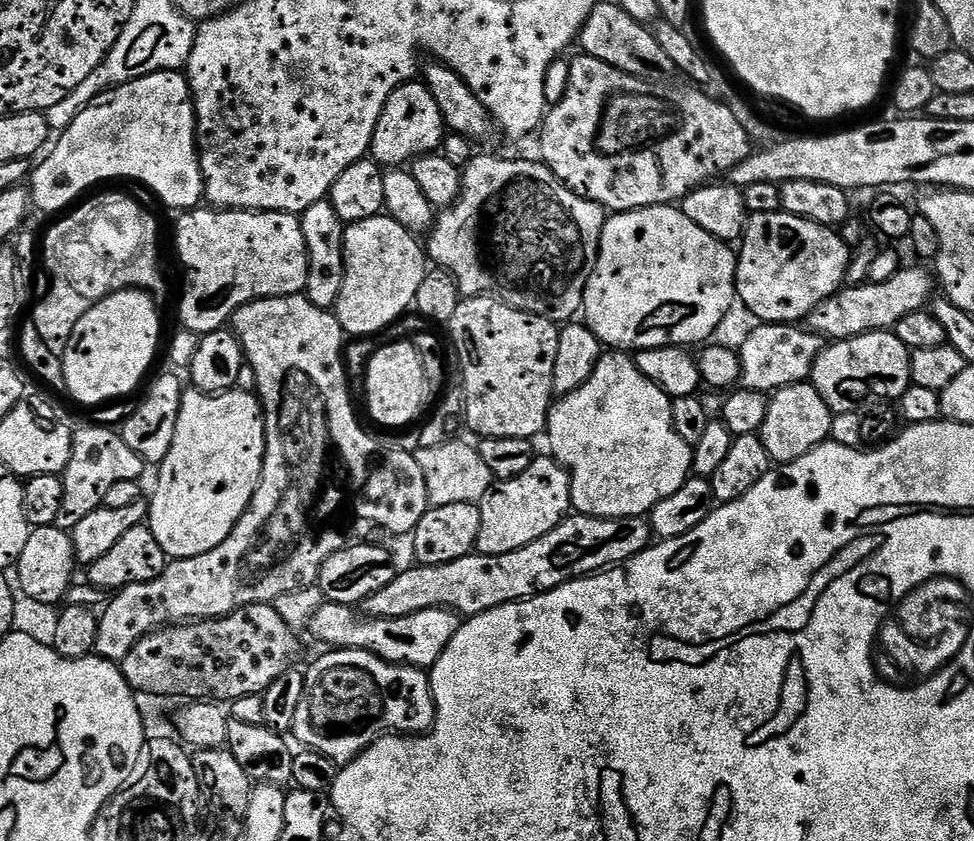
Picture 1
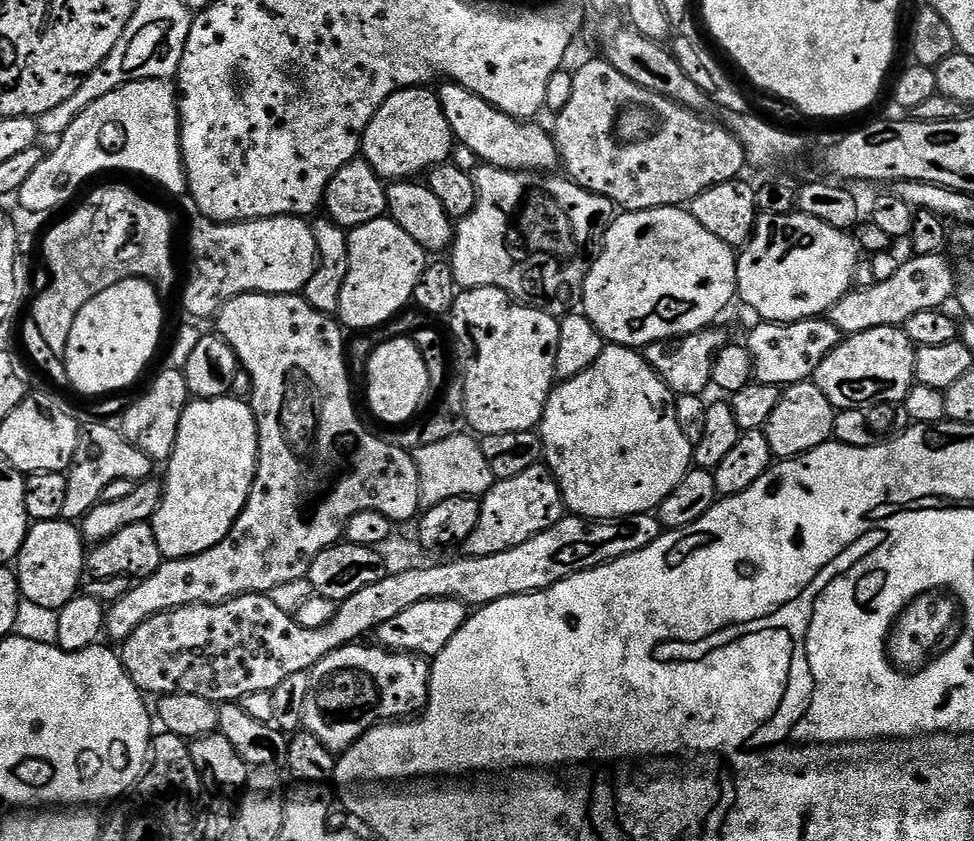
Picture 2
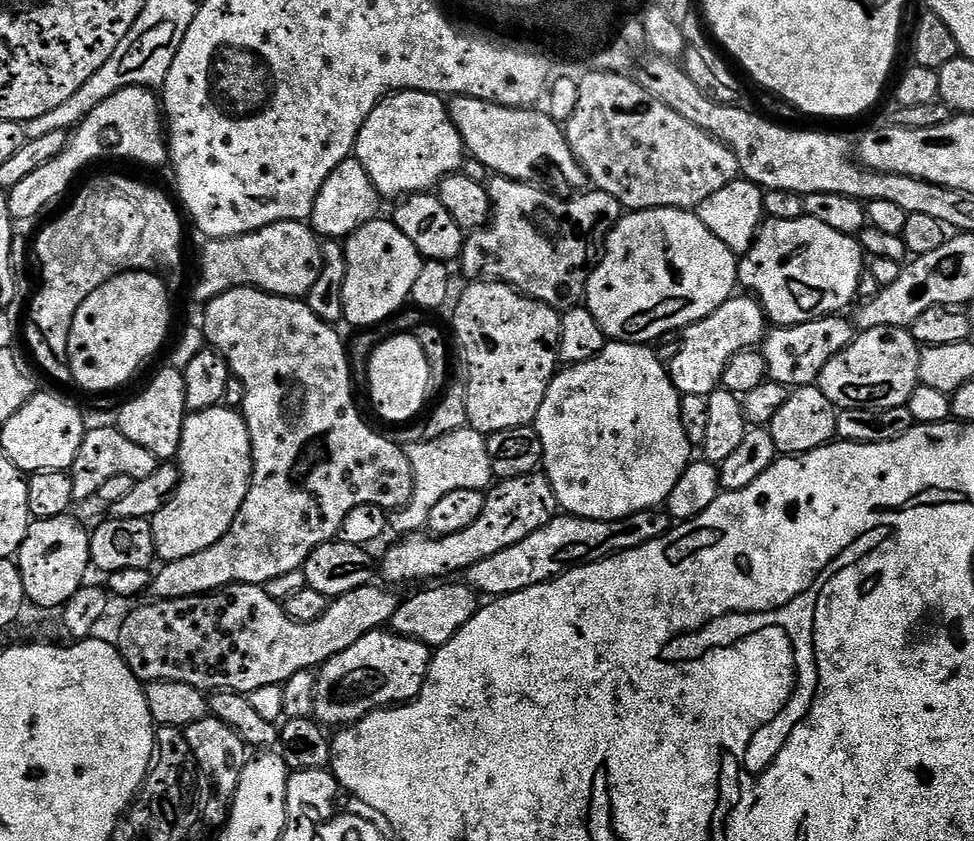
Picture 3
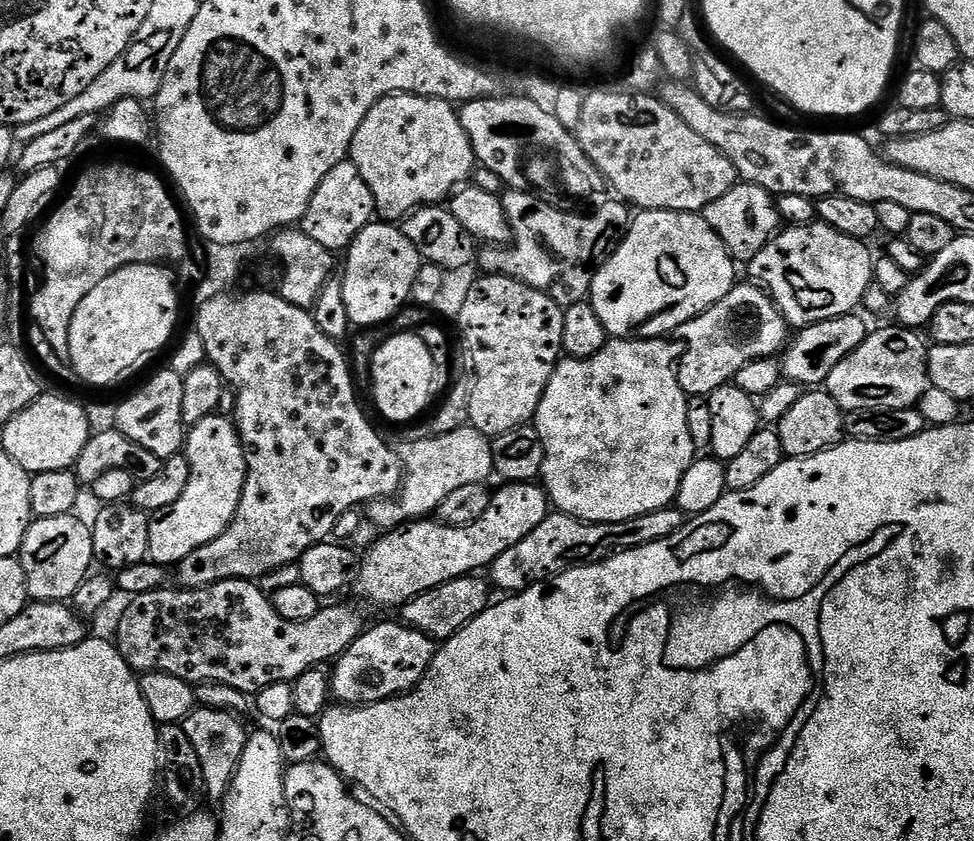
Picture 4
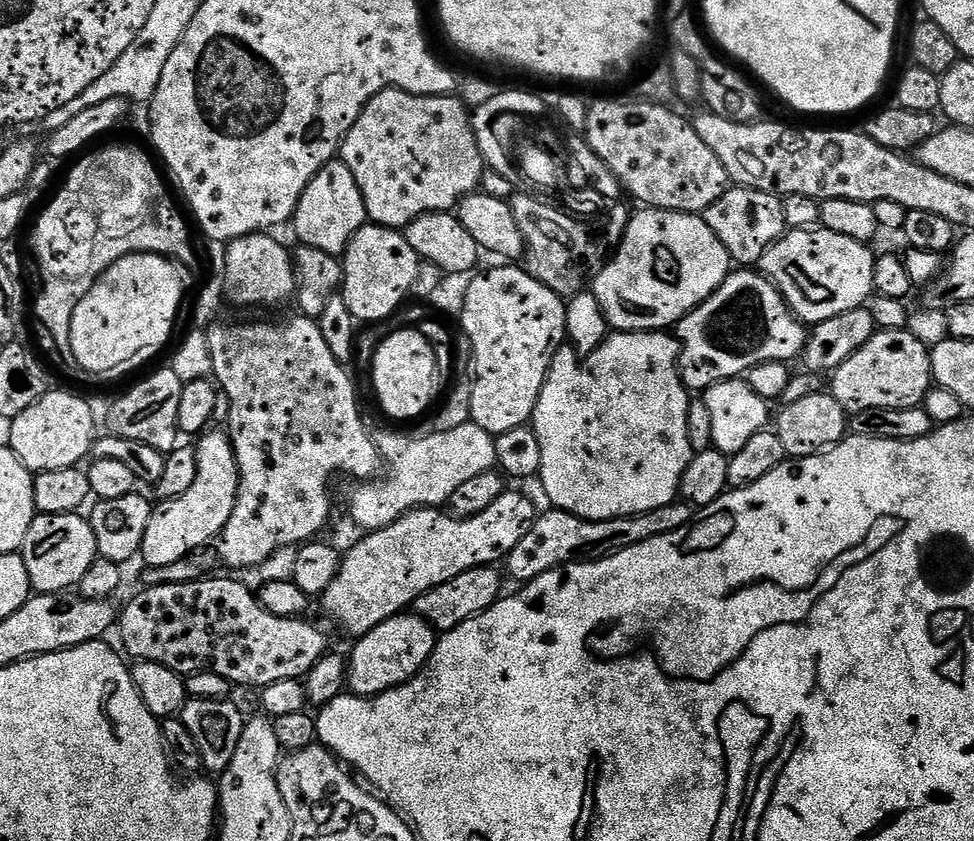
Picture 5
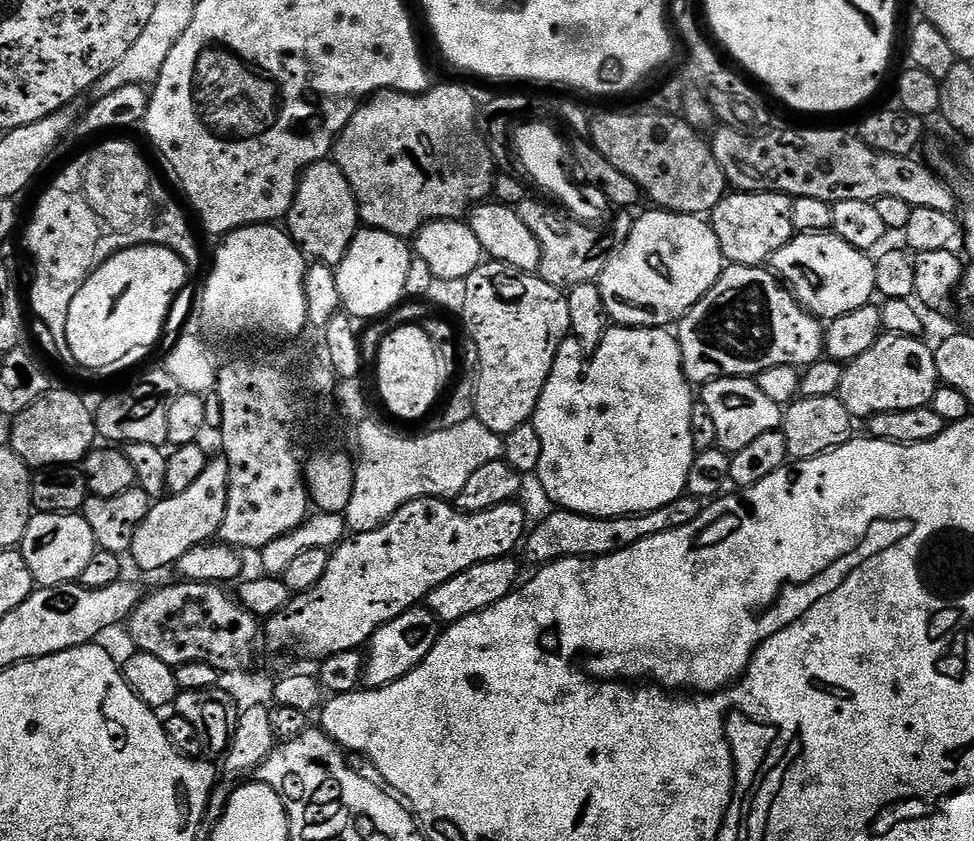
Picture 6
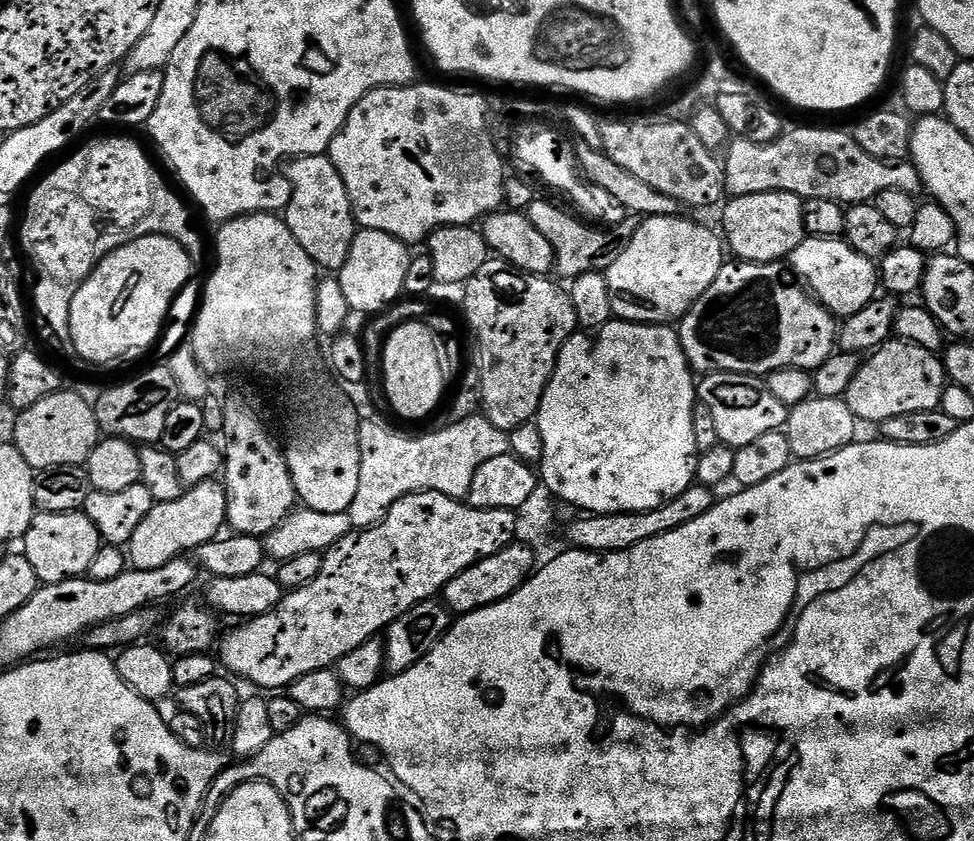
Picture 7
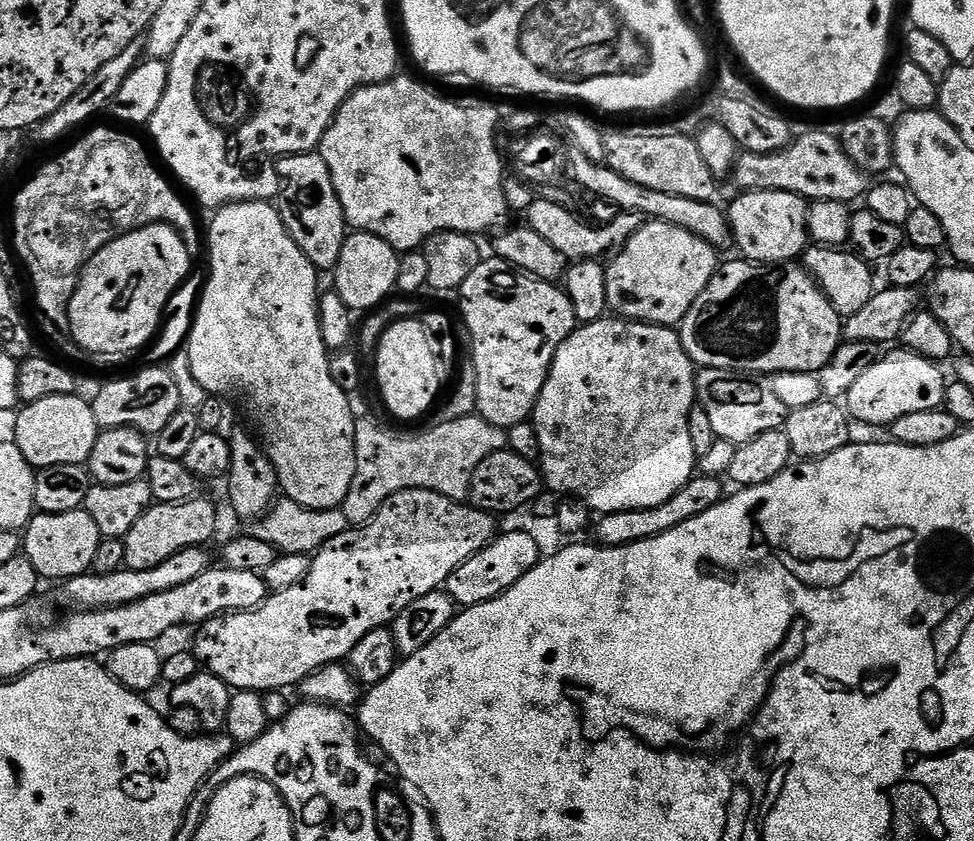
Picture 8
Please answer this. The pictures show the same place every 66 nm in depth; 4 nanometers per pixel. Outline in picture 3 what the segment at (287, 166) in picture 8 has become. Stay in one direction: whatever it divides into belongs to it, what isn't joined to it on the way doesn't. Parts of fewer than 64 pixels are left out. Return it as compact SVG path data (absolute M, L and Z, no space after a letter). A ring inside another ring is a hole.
M349 158L336 167L326 182L322 182L322 190L318 190L318 198L314 202L310 227L321 238L343 241L377 219L381 215L380 204L382 197L366 172L363 159Z

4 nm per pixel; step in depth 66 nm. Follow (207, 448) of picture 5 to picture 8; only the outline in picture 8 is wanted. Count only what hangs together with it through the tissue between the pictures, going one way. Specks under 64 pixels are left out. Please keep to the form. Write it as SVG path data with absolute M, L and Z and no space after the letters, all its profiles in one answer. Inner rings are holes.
M200 499L183 500L181 504L153 503L152 507L146 510L146 514L142 514L138 522L134 522L134 530L130 530L130 534L123 539L126 550L125 565L134 570L150 570L150 566L166 562L166 558L170 558L170 554L178 554L178 550L207 545L209 543L207 540L216 532L216 508L210 501Z

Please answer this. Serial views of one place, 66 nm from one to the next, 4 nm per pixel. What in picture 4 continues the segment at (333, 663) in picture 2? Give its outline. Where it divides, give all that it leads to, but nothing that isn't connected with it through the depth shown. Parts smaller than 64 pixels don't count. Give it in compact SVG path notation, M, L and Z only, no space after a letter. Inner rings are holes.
M403 622L396 624L376 624L369 627L357 638L345 652L335 661L332 668L332 696L341 705L359 706L361 704L373 704L389 700L391 696L400 696L410 691L418 681L426 674L430 662L436 657L437 641L432 640L426 634L409 628Z

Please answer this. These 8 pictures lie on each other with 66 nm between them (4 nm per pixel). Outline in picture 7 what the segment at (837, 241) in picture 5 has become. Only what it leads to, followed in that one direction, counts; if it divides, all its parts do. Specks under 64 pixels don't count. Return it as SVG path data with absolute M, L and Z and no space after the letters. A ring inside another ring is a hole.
M808 236L794 250L790 265L805 284L807 291L819 300L833 316L847 318L858 314L869 302L878 296L878 268L869 256L858 254L843 238L827 240Z

